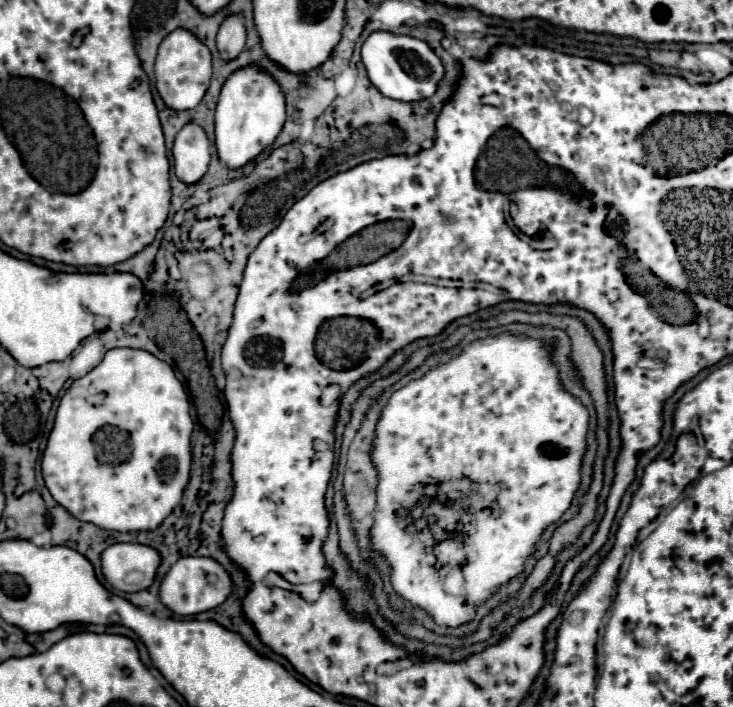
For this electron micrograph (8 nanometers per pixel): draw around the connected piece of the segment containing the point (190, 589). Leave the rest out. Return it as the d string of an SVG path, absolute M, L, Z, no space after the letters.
M187 556L183 560L177 560L171 566L171 570L161 582L159 596L161 596L161 602L177 616L193 616L193 614L217 608L229 598L231 592L233 592L233 580L217 560Z

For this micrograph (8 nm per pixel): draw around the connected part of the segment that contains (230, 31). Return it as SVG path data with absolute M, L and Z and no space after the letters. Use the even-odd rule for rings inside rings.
M243 14L227 16L217 34L217 48L221 52L221 58L223 60L235 58L243 50L245 38L247 38L247 32L245 32Z

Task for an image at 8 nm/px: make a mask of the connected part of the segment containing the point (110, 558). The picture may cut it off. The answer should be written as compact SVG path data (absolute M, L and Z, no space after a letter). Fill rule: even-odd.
M113 544L101 554L101 568L119 592L147 590L159 568L159 552L145 544Z

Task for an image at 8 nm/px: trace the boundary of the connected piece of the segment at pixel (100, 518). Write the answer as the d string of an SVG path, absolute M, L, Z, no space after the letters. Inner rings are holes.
M113 348L105 354L97 368L75 380L59 402L55 424L41 458L45 486L51 496L77 520L93 522L99 528L119 532L155 530L179 504L189 482L191 432L193 420L189 414L189 398L173 368L145 350ZM111 498L123 498L129 500L129 504L107 504Z

